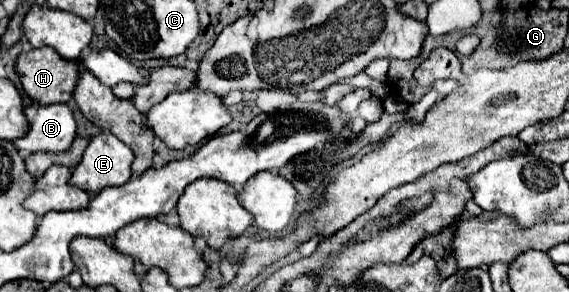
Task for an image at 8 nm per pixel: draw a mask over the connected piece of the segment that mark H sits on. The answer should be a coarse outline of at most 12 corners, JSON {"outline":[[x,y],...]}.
{"outline":[[53,47],[19,55],[23,91],[39,105],[67,103],[79,63]]}

